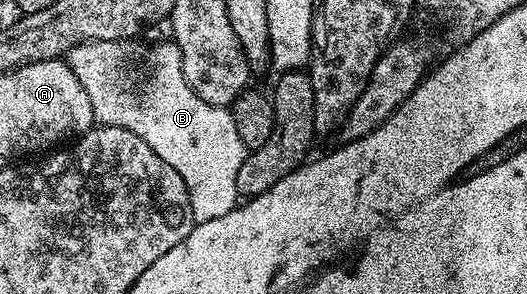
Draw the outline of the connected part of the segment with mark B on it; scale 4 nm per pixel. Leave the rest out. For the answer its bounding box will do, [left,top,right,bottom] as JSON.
[67,39,246,222]

